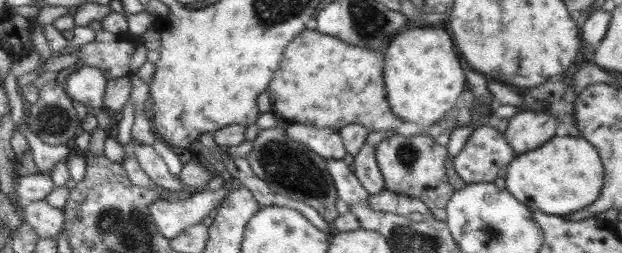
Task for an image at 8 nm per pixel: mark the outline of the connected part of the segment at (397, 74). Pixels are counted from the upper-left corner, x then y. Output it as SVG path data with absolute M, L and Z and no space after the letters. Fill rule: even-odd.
M410 24L389 39L384 54L383 79L391 111L403 121L427 130L460 104L459 95L466 89L465 75L451 37L443 29Z

